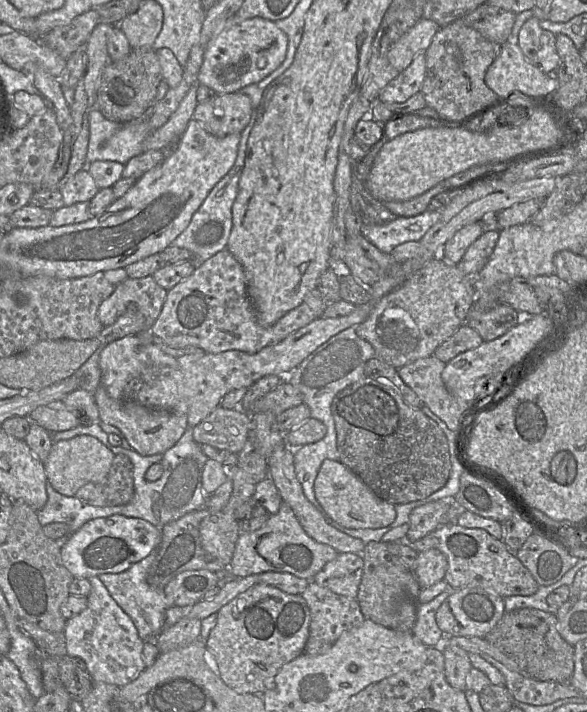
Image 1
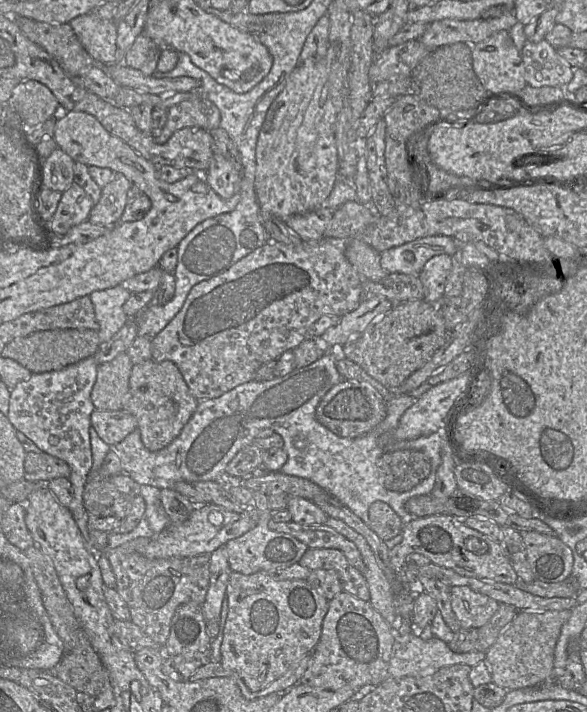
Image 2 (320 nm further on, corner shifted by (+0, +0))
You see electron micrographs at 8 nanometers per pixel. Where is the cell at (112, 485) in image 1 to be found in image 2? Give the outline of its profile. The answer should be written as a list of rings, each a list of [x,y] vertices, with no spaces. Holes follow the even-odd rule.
[[[137,538],[106,551],[105,555],[116,578],[116,590],[129,608],[131,621],[158,646],[164,646],[176,609],[187,603],[203,605],[210,585],[210,555],[150,559],[144,556],[149,542],[150,538]]]

